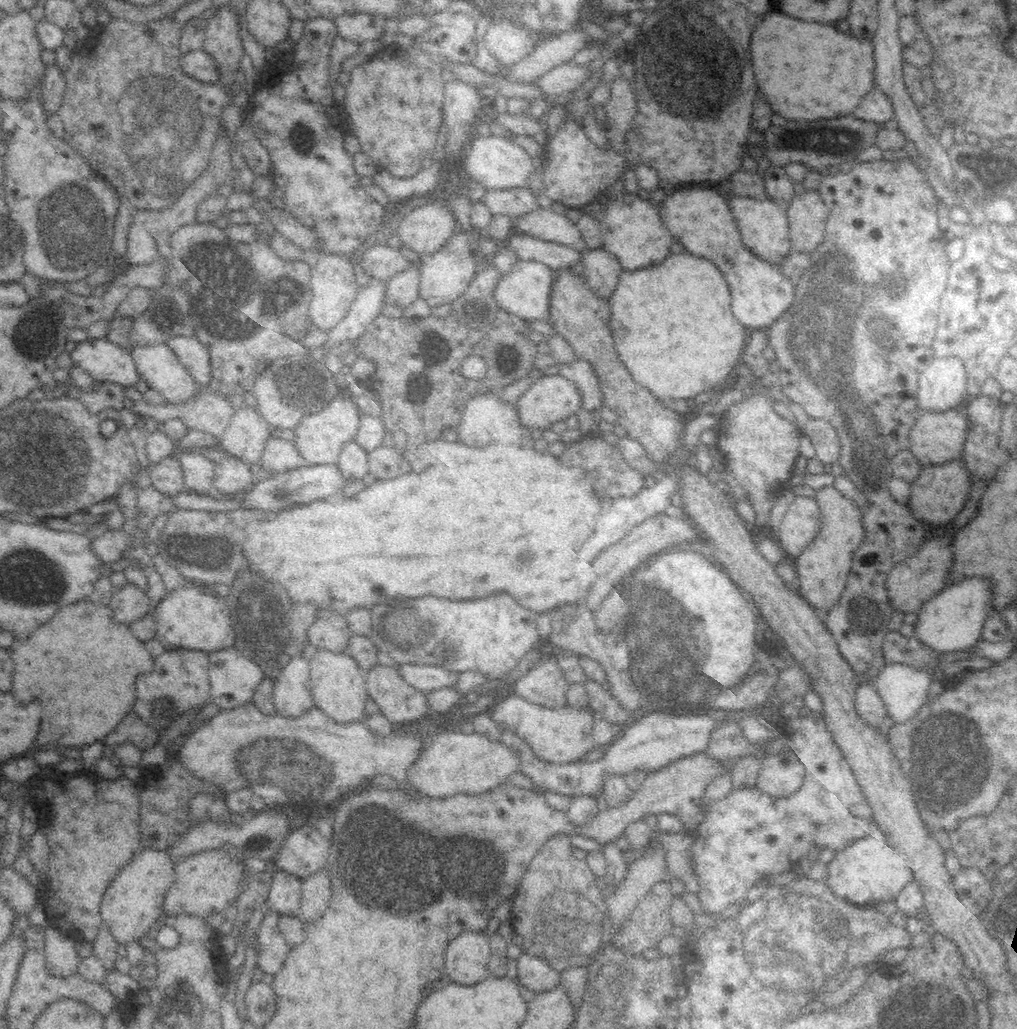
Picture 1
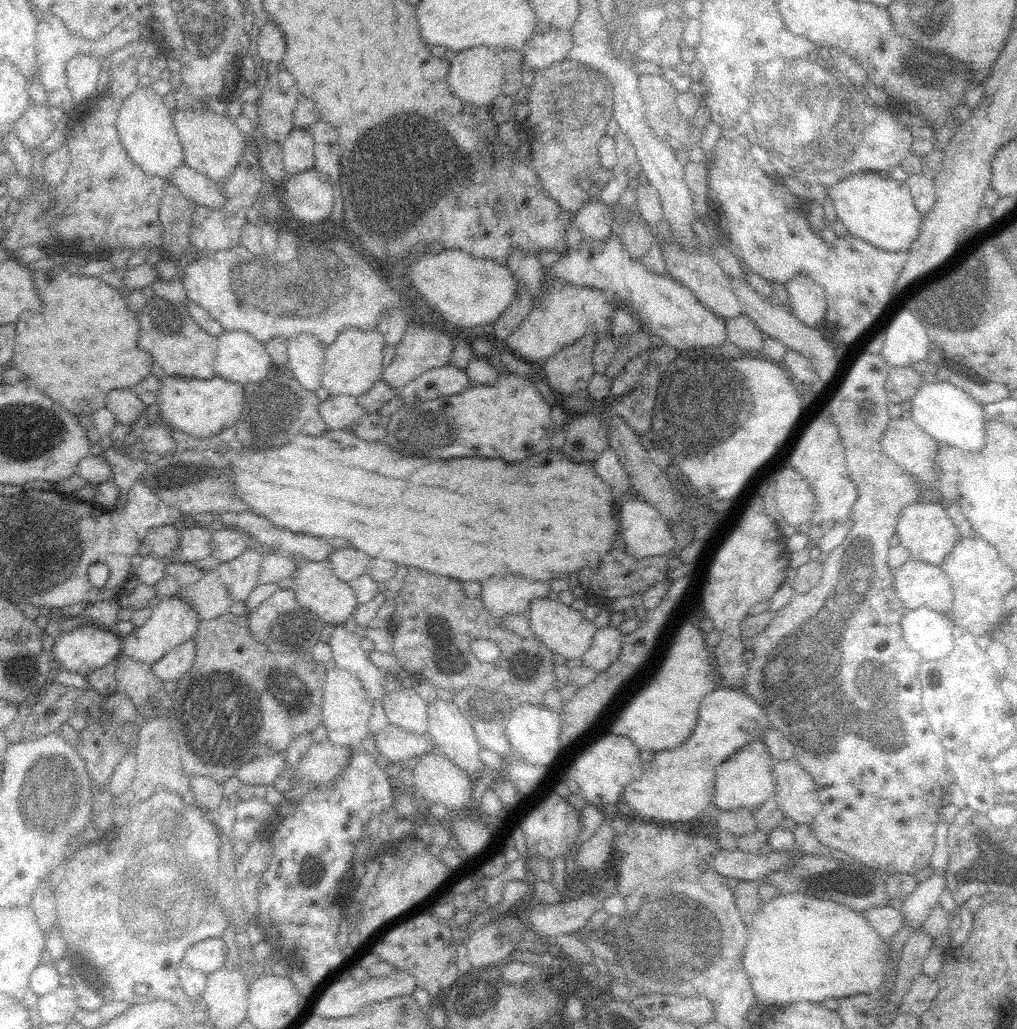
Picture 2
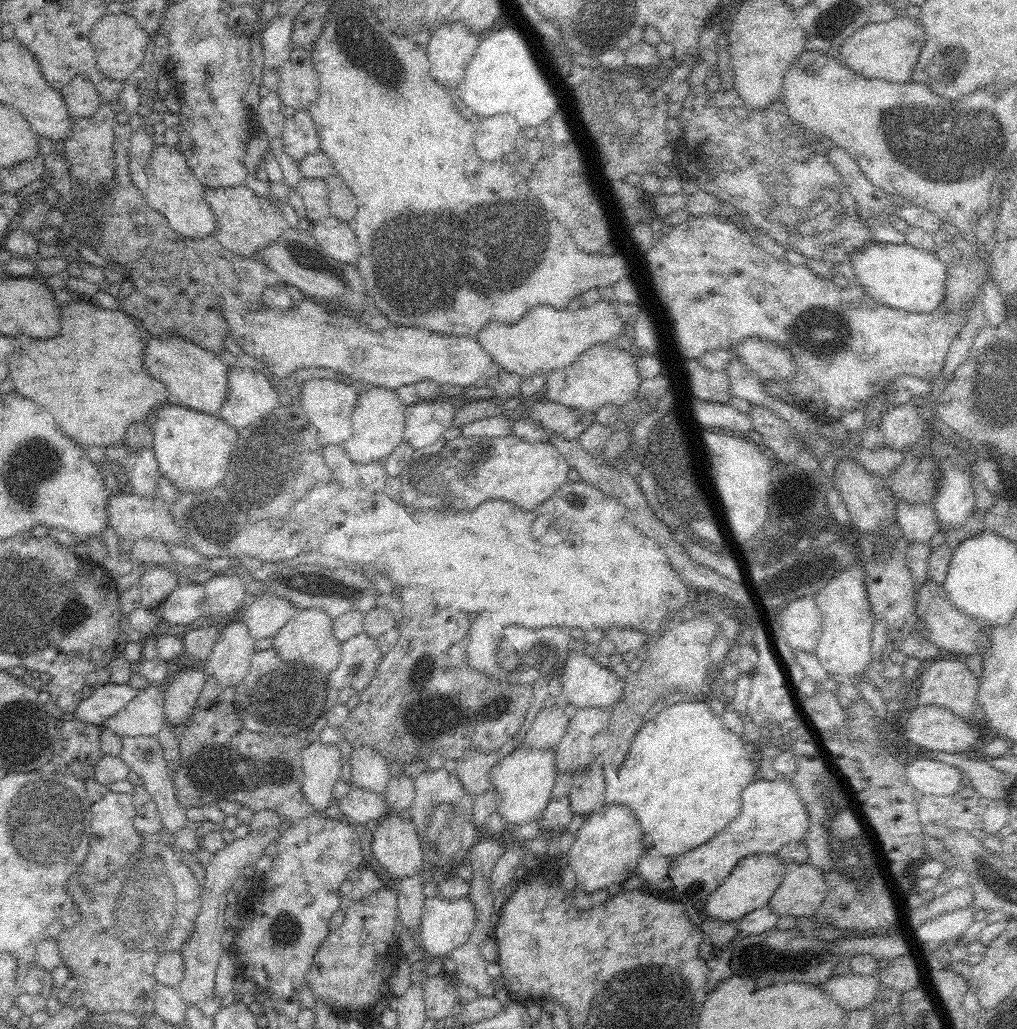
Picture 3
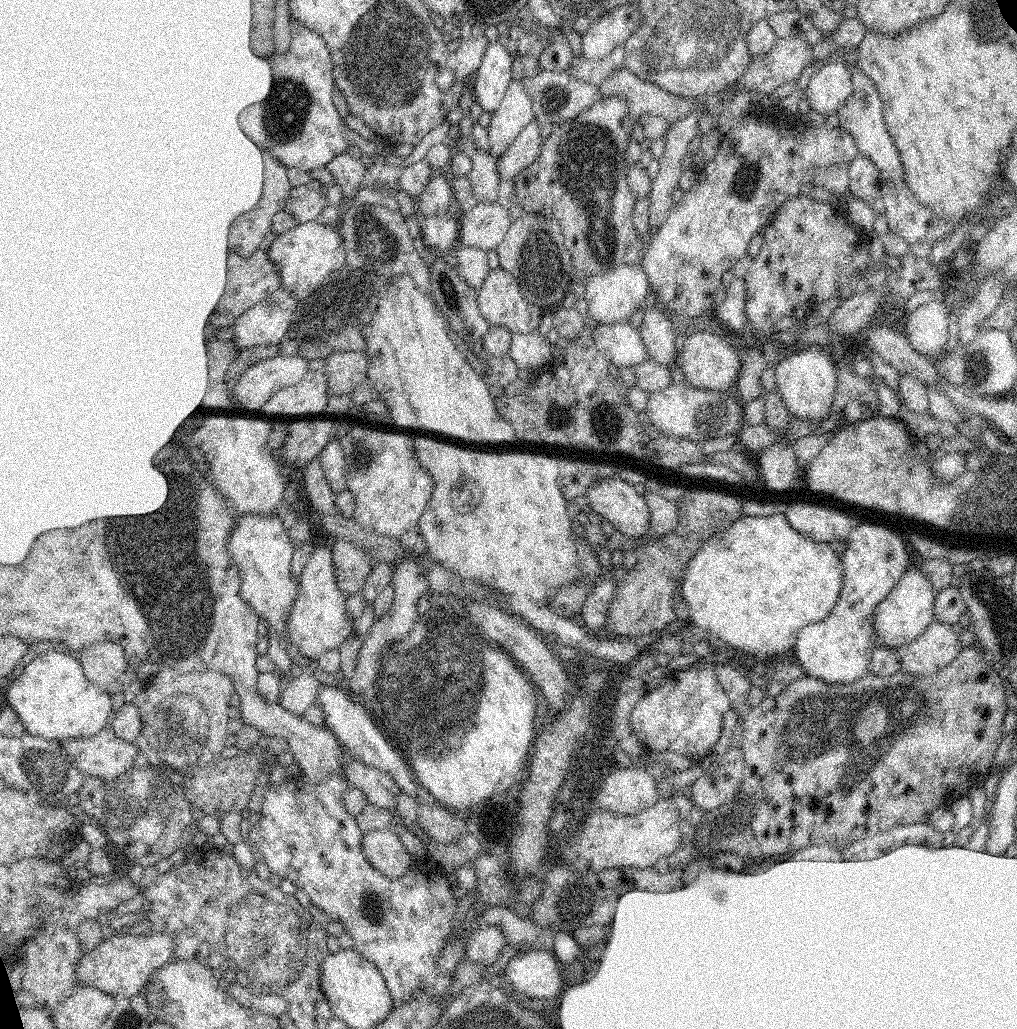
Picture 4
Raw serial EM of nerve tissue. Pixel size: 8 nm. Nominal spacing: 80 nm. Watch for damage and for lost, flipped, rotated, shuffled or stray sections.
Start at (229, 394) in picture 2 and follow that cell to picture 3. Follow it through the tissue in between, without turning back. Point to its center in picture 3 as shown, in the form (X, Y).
(190, 448)

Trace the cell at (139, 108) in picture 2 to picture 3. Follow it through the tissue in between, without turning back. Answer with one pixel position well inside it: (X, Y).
(176, 196)

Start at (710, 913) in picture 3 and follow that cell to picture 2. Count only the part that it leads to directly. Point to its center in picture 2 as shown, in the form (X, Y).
(744, 782)

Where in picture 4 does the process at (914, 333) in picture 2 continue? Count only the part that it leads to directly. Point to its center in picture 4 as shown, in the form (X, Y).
(534, 973)

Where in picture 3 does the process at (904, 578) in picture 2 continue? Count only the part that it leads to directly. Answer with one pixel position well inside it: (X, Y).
(934, 729)

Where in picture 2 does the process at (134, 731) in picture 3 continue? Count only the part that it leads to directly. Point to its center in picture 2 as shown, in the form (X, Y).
(171, 623)

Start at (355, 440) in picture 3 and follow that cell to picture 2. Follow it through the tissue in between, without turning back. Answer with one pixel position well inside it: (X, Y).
(352, 365)

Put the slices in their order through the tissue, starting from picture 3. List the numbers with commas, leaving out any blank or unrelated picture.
3, 4, 1, 2

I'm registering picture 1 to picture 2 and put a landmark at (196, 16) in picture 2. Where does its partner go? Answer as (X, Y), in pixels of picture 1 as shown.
(173, 1022)

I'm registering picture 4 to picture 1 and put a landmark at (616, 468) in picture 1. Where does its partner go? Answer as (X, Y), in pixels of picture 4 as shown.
(577, 586)

